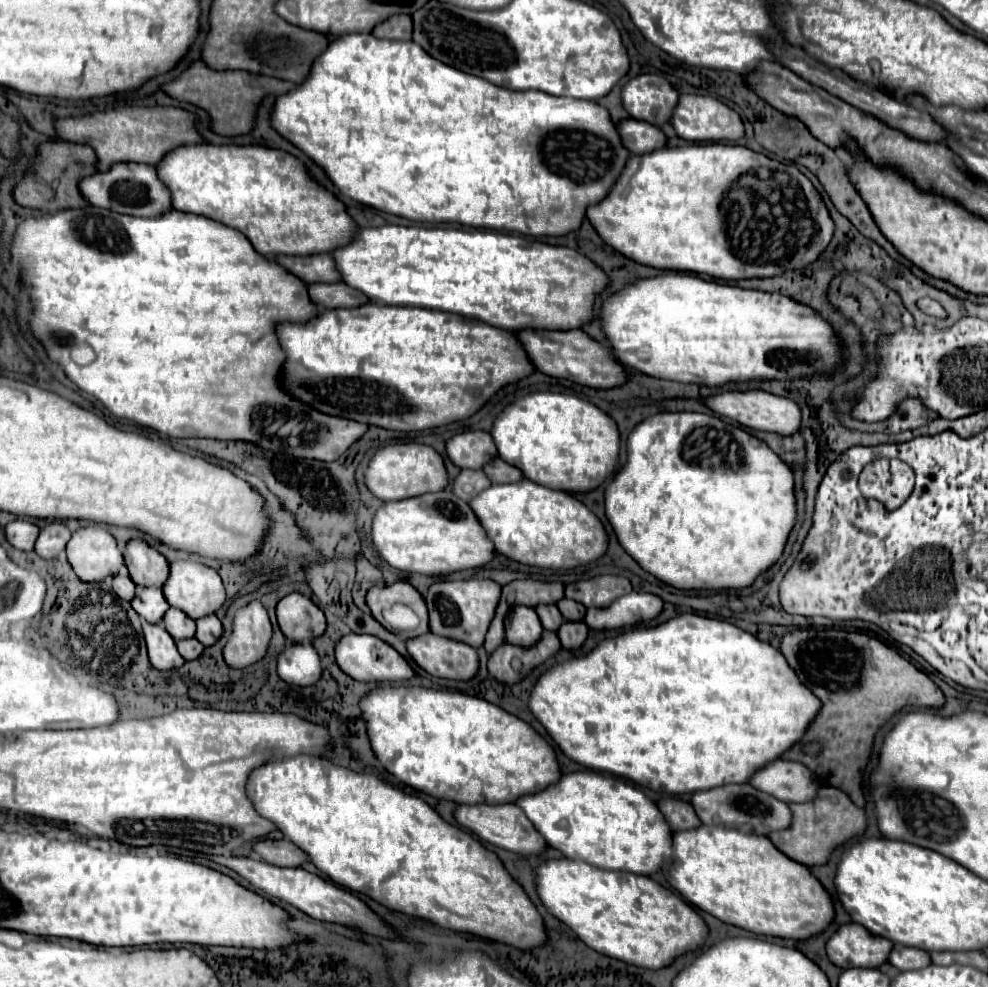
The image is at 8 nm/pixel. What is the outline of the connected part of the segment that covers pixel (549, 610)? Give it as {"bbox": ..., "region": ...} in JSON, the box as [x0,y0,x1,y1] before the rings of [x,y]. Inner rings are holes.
{"bbox":[535,605,563,631],"region":[[[537,605],[535,607],[539,619],[541,619],[541,625],[545,629],[551,629],[551,631],[557,631],[559,625],[563,623],[563,615],[559,613],[557,605]]]}

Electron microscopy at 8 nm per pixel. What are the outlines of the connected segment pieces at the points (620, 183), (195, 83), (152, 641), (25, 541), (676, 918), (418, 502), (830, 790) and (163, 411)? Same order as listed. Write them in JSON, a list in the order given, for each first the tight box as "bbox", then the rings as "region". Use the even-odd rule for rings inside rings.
[{"bbox":[587,143,833,281],"region":[[[699,143],[699,145],[685,145],[685,147],[661,147],[659,151],[651,151],[645,155],[631,155],[627,159],[627,165],[623,167],[621,177],[617,177],[615,187],[603,197],[599,203],[587,207],[587,219],[593,225],[593,229],[599,233],[599,237],[611,245],[621,255],[649,265],[657,269],[671,269],[671,271],[689,271],[689,273],[701,273],[715,279],[725,281],[737,281],[737,279],[751,279],[751,277],[775,277],[791,269],[801,269],[805,265],[811,265],[821,251],[829,245],[833,237],[833,221],[829,217],[829,211],[825,203],[821,201],[819,193],[813,189],[811,181],[795,167],[795,165],[783,165],[779,161],[773,161],[761,153],[755,153],[747,147],[739,145],[723,145],[723,143]],[[743,179],[743,189],[737,189]]]},{"bbox":[161,61,293,135],"region":[[[193,61],[175,81],[161,85],[161,89],[183,103],[191,103],[199,109],[205,109],[209,113],[209,125],[211,131],[219,133],[219,135],[241,135],[241,133],[249,133],[253,127],[253,109],[255,103],[269,93],[281,95],[287,93],[289,89],[293,89],[293,83],[287,81],[279,81],[273,77],[263,77],[263,75],[253,75],[253,73],[245,73],[245,71],[213,71],[207,69],[207,65],[203,65],[203,61]]]},{"bbox":[143,621,185,671],"region":[[[143,621],[143,633],[145,633],[145,643],[149,649],[151,665],[155,669],[169,671],[185,663],[185,659],[179,655],[175,647],[175,639],[163,629],[163,625],[151,625]]]},{"bbox":[5,519,39,551],"region":[[[17,519],[17,521],[7,523],[5,535],[7,535],[7,541],[9,541],[15,549],[31,551],[33,545],[35,545],[35,539],[37,539],[37,535],[39,535],[39,527],[37,527],[35,523],[31,523],[31,521]]]},{"bbox":[535,859,707,969],"region":[[[549,859],[535,869],[535,889],[543,907],[555,919],[567,925],[587,947],[629,965],[661,969],[669,965],[673,957],[681,955],[685,949],[697,947],[707,937],[707,925],[703,919],[677,893],[661,887],[657,881],[645,875],[607,871],[579,859]]]},{"bbox":[371,489,493,575],"region":[[[449,489],[423,493],[403,501],[381,505],[371,523],[371,543],[379,555],[395,569],[441,575],[469,567],[481,567],[493,559],[493,543],[487,539],[475,513],[465,501],[459,501]]]},{"bbox":[767,787,865,865],"region":[[[819,787],[817,797],[809,803],[789,803],[791,809],[791,825],[781,831],[773,831],[767,837],[771,843],[781,849],[789,859],[801,865],[823,865],[831,853],[831,849],[853,835],[865,831],[865,811],[855,807],[851,799],[837,787]]]},{"bbox":[11,205,367,461],"region":[[[85,205],[79,209],[63,209],[57,213],[45,213],[41,217],[29,219],[17,227],[17,233],[11,243],[11,261],[19,269],[19,281],[27,289],[31,299],[31,315],[29,315],[29,329],[31,335],[45,347],[47,357],[63,369],[69,381],[73,381],[85,393],[97,397],[115,417],[135,421],[143,427],[155,429],[169,437],[213,437],[213,439],[243,439],[255,441],[263,449],[283,451],[287,455],[299,459],[319,459],[319,461],[335,461],[341,457],[351,443],[355,443],[365,431],[367,425],[355,423],[341,417],[327,417],[327,415],[313,415],[307,405],[293,401],[287,397],[281,387],[277,385],[277,369],[281,367],[283,353],[279,349],[277,337],[273,335],[273,325],[279,321],[307,321],[315,315],[315,305],[311,303],[305,283],[291,273],[283,271],[273,261],[261,257],[253,245],[243,237],[243,233],[225,227],[223,223],[215,223],[203,215],[191,215],[185,211],[169,209],[157,217],[133,217],[121,215],[111,209],[101,209],[93,205]],[[73,343],[89,343],[97,359],[89,365],[77,365],[71,359],[71,345]]]}]

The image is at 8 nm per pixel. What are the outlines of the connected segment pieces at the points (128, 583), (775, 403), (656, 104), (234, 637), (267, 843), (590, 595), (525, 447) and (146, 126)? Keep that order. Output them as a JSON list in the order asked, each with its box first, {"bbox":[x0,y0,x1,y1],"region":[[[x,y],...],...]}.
[{"bbox":[113,573,137,601],"region":[[[117,573],[113,579],[113,589],[115,589],[115,593],[121,597],[121,599],[127,599],[127,601],[131,601],[133,597],[135,597],[135,589],[137,589],[137,585],[125,575],[121,575],[121,573]]]},{"bbox":[701,389,801,435],"region":[[[749,389],[749,391],[725,391],[725,393],[717,393],[717,395],[709,395],[709,397],[701,397],[701,401],[715,413],[725,415],[737,423],[741,423],[743,427],[749,429],[761,429],[761,431],[773,431],[779,435],[791,435],[799,431],[799,423],[801,423],[801,411],[799,407],[785,397],[777,397],[773,393],[761,391],[761,389]]]},{"bbox":[621,75,679,125],"region":[[[659,75],[633,77],[621,91],[623,109],[639,121],[663,125],[669,121],[679,93]]]},{"bbox":[223,599,269,669],"region":[[[253,599],[237,609],[233,617],[233,631],[227,645],[223,647],[223,657],[229,667],[243,669],[265,655],[269,639],[269,615],[263,603],[259,599]]]},{"bbox":[251,839,307,867],"region":[[[259,839],[253,841],[251,849],[263,861],[279,867],[301,867],[301,863],[307,861],[307,855],[287,839]]]},{"bbox":[565,575,631,607],"region":[[[597,575],[579,583],[569,583],[565,587],[565,597],[583,603],[585,607],[605,607],[617,597],[631,593],[631,583],[617,575]]]},{"bbox":[491,391,619,491],"region":[[[535,391],[523,395],[523,399],[515,399],[509,403],[493,421],[491,437],[495,441],[497,453],[509,465],[515,465],[523,471],[523,475],[535,483],[545,487],[561,489],[561,491],[587,491],[595,489],[613,473],[617,467],[619,455],[619,431],[615,421],[597,409],[593,403],[583,401],[575,395],[551,393],[551,391]]]},{"bbox":[55,107,201,171],"region":[[[117,107],[109,111],[97,111],[81,117],[65,117],[55,121],[55,133],[59,139],[73,143],[87,143],[97,153],[97,169],[107,171],[111,163],[135,161],[155,165],[161,157],[187,143],[201,143],[201,137],[193,125],[193,115],[175,107]]]}]

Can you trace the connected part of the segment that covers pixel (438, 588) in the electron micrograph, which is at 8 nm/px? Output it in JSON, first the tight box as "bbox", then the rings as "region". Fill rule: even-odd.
{"bbox":[423,579,501,647],"region":[[[463,579],[463,581],[437,581],[423,595],[429,609],[429,627],[433,633],[463,641],[471,647],[483,645],[485,633],[499,603],[501,585],[491,579]]]}

